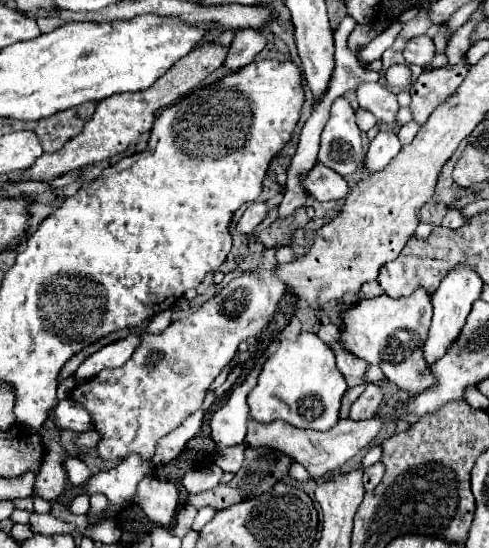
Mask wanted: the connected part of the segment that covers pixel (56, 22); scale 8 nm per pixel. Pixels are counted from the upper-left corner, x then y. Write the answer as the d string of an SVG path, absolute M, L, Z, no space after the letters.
M38 18L36 23L38 23L38 27L40 27L42 33L50 33L50 31L54 31L56 27L62 26L67 22L58 18Z

